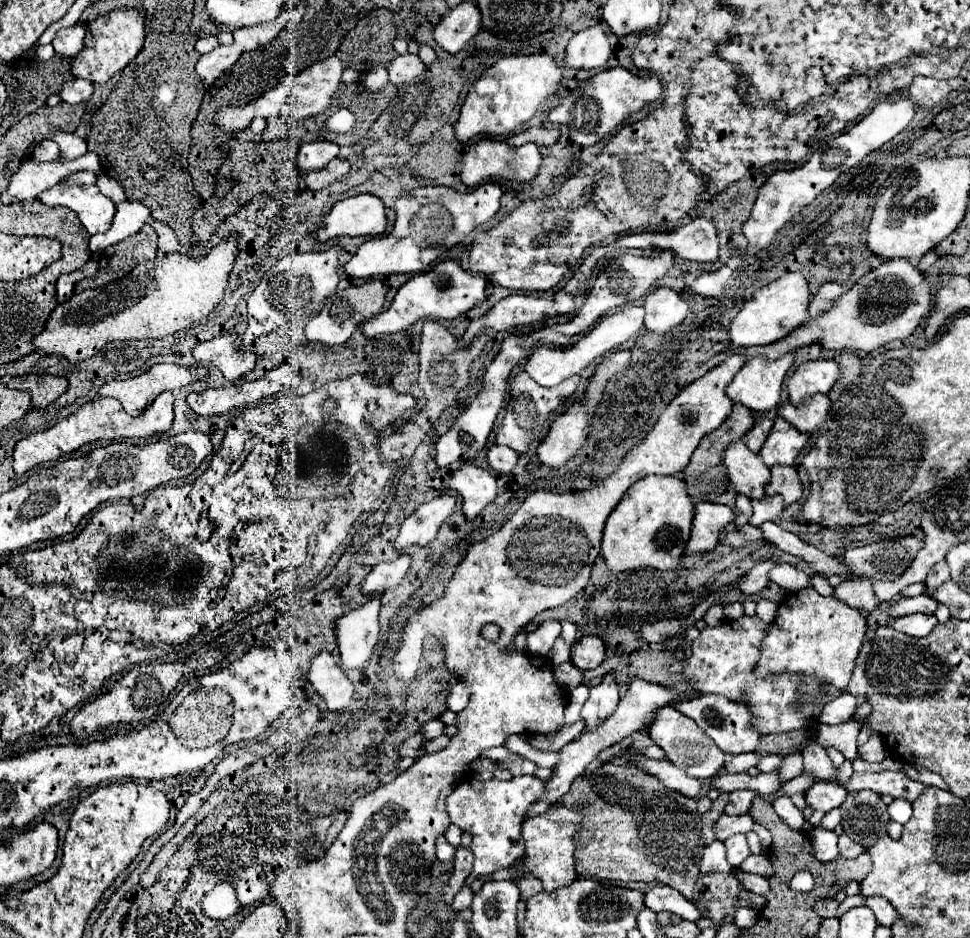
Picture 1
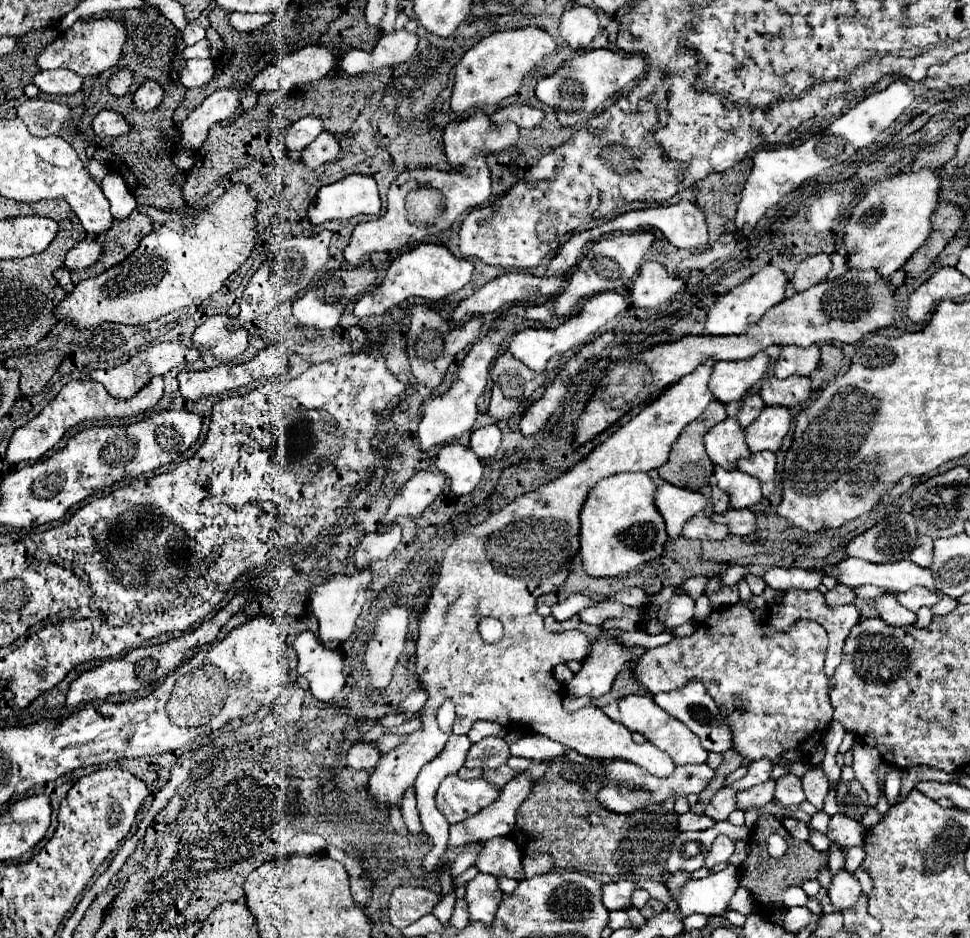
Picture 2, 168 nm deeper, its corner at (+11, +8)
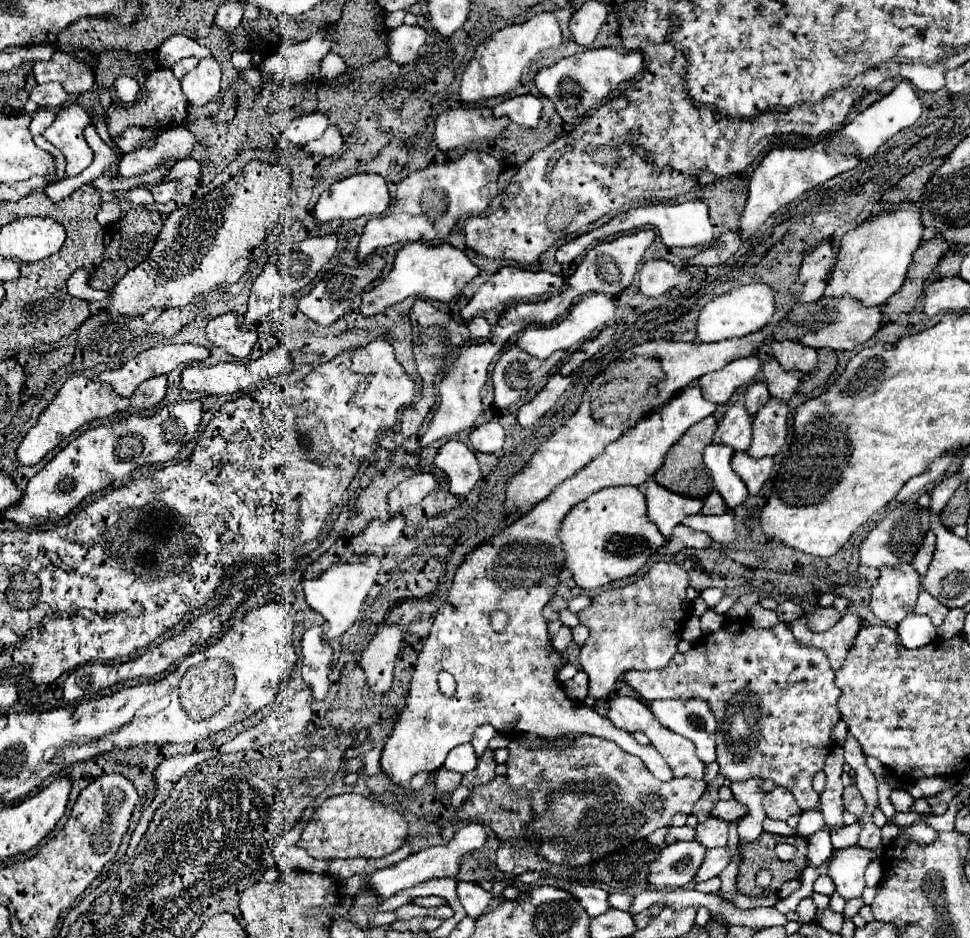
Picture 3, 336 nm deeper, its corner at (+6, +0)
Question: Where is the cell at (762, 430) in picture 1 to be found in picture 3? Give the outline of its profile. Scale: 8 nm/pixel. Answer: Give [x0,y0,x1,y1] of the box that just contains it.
[745,382,769,416]

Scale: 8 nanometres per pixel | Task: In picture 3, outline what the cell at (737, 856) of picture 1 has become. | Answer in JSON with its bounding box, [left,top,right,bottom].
[695,848,731,882]

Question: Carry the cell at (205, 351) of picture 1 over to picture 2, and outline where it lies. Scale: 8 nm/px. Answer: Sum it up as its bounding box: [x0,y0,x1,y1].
[192,314,248,360]

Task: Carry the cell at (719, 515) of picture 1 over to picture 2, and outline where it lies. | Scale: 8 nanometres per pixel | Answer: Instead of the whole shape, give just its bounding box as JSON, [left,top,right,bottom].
[654,482,708,540]

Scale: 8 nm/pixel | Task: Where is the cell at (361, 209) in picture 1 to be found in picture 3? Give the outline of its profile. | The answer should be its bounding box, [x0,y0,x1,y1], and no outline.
[315,174,389,224]

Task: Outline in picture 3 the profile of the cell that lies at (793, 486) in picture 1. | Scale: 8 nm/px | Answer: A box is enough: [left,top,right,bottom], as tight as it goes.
[731,454,773,494]

